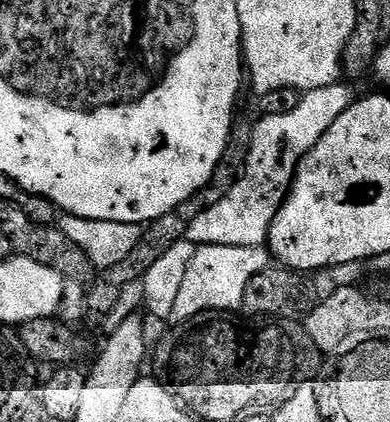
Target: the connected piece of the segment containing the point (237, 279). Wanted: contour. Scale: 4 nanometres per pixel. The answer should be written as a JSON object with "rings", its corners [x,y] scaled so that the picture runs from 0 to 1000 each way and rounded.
{"rings":[[[508,583],[451,701],[431,763],[441,773],[479,765],[536,737],[592,742],[621,730],[628,682],[659,647],[695,628],[692,597],[677,585]]]}

